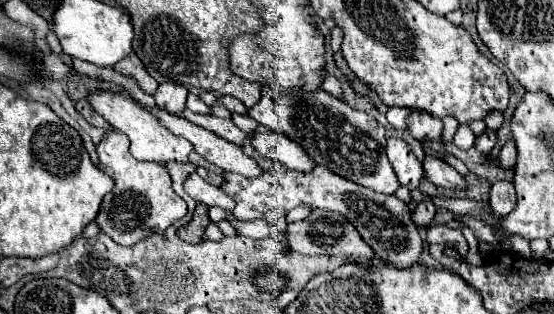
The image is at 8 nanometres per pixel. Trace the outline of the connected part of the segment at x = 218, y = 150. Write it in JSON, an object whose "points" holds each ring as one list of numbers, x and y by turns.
{"points":[[149,108,149,112,155,114,159,118,159,122,163,126,167,126,171,132,187,138,193,144,193,150,197,154,201,154,205,160,219,166,221,170,237,172,237,174,243,174,247,178,257,178,263,174,259,164,253,158,243,154,241,146,231,144,229,140,225,140,225,138,221,138,221,136,217,136,217,134,197,126,197,124,191,124,189,120,185,120,181,116,169,114,165,110]]}

